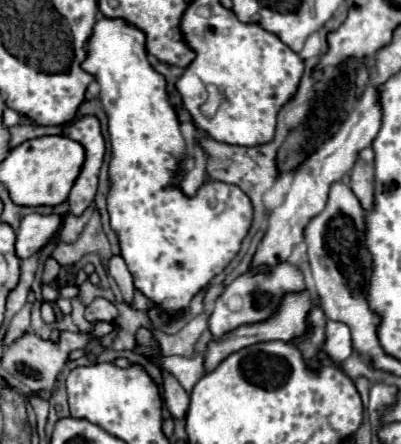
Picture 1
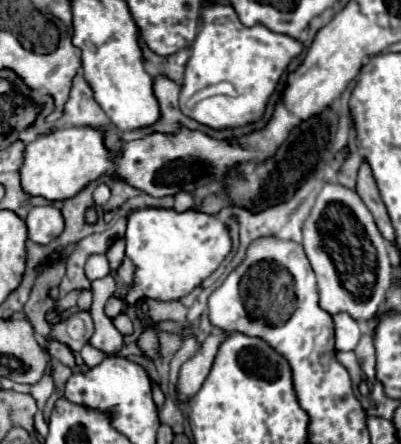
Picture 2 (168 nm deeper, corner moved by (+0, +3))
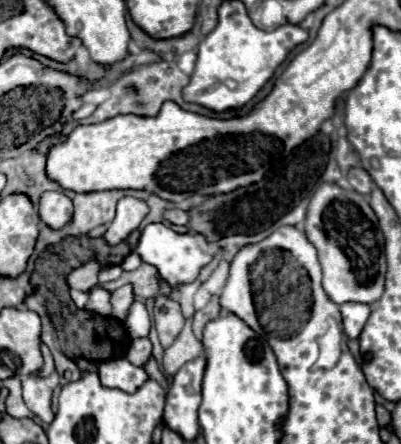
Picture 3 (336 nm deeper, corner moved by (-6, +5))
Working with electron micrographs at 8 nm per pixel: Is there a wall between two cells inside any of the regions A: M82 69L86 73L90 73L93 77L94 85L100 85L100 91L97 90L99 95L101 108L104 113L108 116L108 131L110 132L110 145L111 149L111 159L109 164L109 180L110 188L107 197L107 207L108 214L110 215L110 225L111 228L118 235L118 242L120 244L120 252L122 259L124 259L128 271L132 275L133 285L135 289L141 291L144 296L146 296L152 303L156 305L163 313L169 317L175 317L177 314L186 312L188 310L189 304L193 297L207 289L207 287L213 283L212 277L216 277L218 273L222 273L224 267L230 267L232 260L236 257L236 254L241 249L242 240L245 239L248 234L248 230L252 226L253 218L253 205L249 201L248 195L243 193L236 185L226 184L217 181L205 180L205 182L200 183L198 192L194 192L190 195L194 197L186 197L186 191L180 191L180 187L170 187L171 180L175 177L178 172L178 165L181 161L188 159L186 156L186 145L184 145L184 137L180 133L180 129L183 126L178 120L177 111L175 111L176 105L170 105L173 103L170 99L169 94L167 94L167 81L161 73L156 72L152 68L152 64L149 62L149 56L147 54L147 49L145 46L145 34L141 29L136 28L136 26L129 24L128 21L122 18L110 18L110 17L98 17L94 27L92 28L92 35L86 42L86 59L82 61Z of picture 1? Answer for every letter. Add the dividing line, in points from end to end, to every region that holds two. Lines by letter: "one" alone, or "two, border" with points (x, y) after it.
A: one

